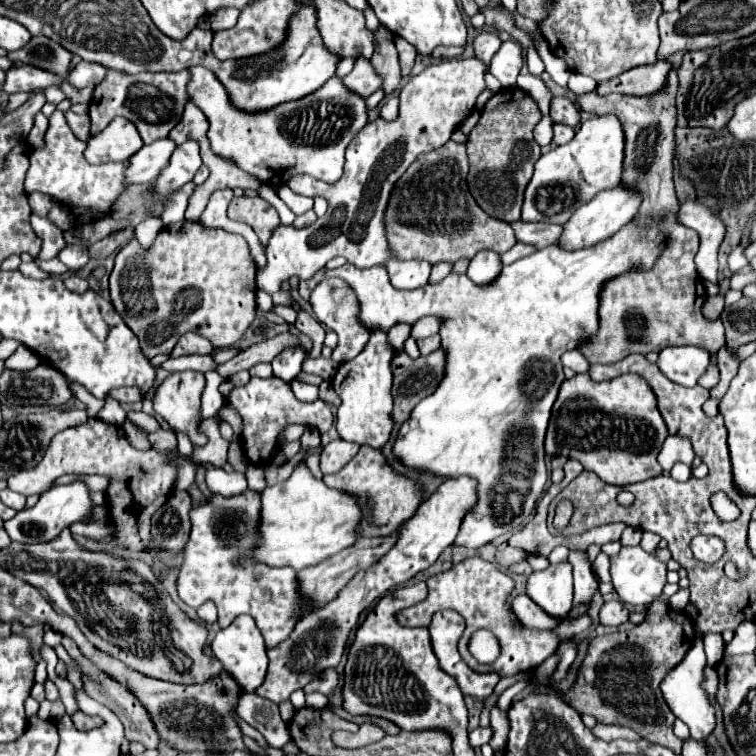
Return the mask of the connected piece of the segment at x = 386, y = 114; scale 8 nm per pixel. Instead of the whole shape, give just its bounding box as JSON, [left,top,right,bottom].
[381,95,397,121]

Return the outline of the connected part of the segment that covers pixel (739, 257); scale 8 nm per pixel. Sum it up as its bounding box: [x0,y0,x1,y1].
[729,247,749,273]

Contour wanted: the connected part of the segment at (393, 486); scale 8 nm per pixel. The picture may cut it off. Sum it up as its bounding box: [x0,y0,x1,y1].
[323,445,421,537]

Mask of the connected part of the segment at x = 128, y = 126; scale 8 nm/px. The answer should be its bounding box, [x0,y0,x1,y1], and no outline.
[85,117,143,163]

